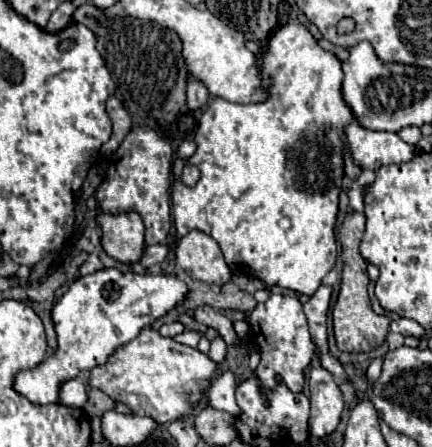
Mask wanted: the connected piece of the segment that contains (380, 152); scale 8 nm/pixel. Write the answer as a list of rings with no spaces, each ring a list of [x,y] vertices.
[[[358,122],[346,126],[346,142],[352,154],[352,160],[362,170],[378,170],[386,164],[408,162],[416,148],[406,144],[394,132],[372,132]]]

